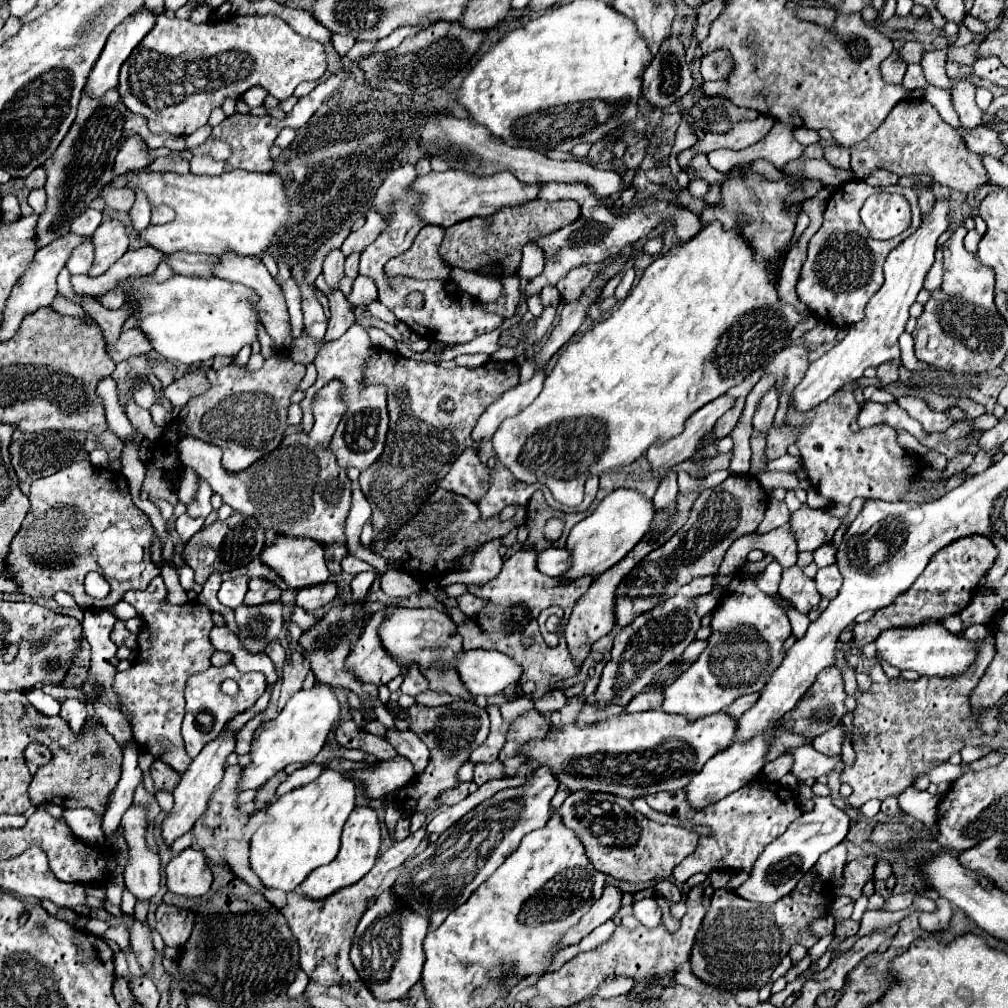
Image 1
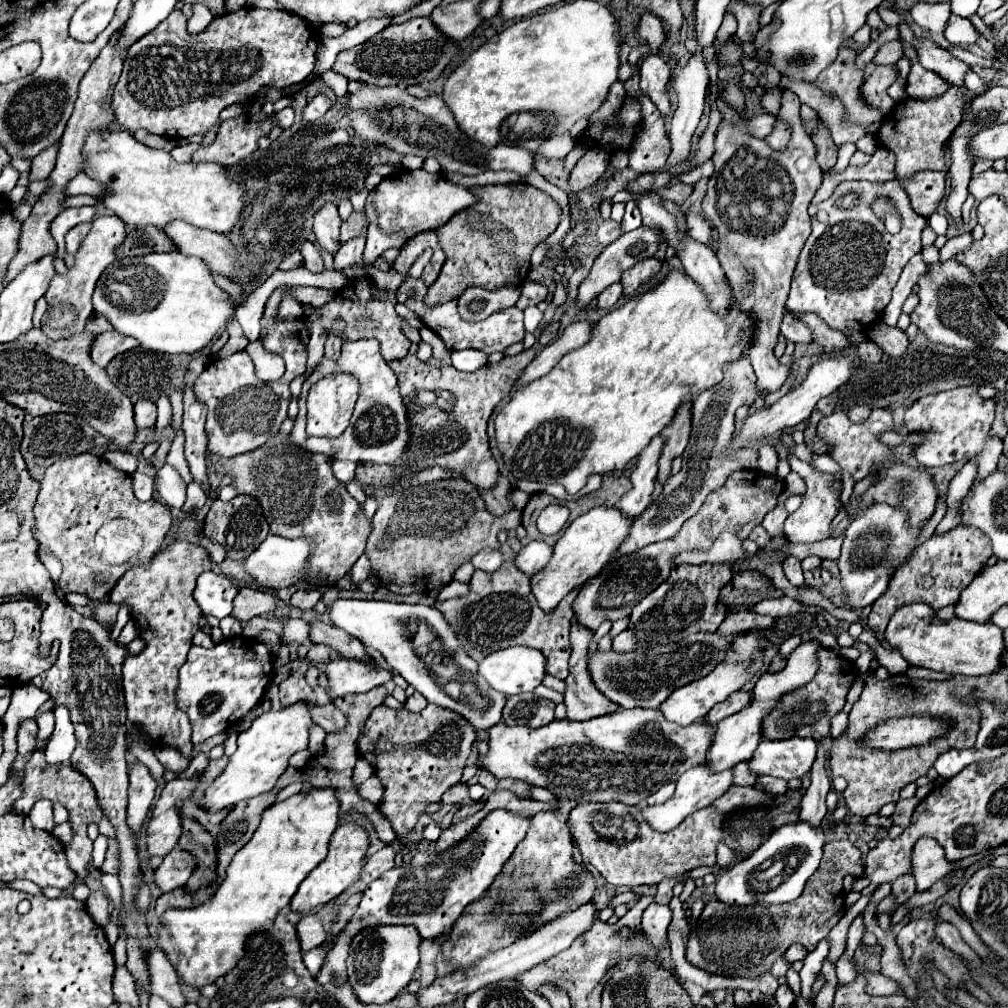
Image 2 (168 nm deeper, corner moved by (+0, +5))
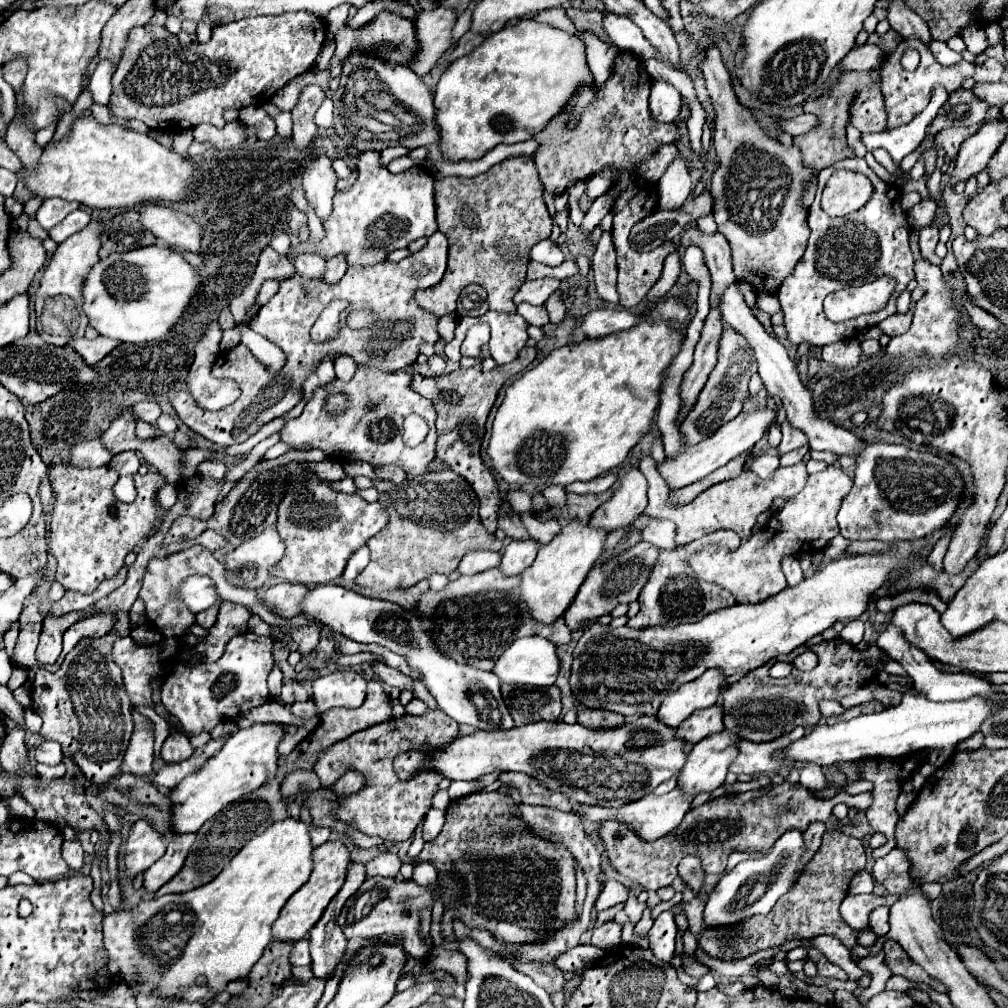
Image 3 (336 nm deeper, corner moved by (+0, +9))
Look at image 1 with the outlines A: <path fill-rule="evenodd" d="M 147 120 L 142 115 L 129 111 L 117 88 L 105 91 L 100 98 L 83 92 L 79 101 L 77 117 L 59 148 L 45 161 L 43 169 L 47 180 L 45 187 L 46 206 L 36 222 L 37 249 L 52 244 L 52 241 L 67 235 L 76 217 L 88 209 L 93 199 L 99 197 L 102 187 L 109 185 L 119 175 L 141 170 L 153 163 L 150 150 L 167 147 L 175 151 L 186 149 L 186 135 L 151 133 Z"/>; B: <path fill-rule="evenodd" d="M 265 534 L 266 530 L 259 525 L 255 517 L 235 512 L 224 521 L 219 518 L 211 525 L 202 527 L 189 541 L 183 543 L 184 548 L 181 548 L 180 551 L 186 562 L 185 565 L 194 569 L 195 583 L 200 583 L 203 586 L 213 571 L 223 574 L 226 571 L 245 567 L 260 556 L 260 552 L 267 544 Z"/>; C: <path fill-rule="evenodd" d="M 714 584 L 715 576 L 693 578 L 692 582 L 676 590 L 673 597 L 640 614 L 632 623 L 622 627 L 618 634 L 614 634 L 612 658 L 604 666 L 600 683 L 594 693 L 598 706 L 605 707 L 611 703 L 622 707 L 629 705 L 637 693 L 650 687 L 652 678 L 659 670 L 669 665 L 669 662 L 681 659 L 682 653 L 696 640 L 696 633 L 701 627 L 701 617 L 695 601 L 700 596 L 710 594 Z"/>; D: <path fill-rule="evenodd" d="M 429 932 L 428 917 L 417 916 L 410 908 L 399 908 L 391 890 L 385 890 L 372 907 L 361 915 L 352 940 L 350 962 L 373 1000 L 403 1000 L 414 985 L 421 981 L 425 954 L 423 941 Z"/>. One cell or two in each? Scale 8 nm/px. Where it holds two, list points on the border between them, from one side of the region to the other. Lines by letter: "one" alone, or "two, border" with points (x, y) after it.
A: two, border (150, 149), (138, 134), (133, 134), (115, 154), (112, 165), (114, 176)
B: one
C: one
D: one

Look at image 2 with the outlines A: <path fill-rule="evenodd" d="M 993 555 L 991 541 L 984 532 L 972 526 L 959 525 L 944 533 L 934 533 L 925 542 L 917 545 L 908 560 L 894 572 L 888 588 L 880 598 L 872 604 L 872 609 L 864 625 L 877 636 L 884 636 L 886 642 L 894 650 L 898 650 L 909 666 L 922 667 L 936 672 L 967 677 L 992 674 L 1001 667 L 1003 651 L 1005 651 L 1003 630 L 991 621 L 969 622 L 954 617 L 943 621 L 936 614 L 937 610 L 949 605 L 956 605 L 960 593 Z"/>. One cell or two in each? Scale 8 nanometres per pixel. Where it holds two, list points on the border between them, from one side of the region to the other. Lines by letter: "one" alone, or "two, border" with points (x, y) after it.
A: two, border (935, 611), (927, 603), (923, 602), (903, 605), (889, 618), (883, 635)

